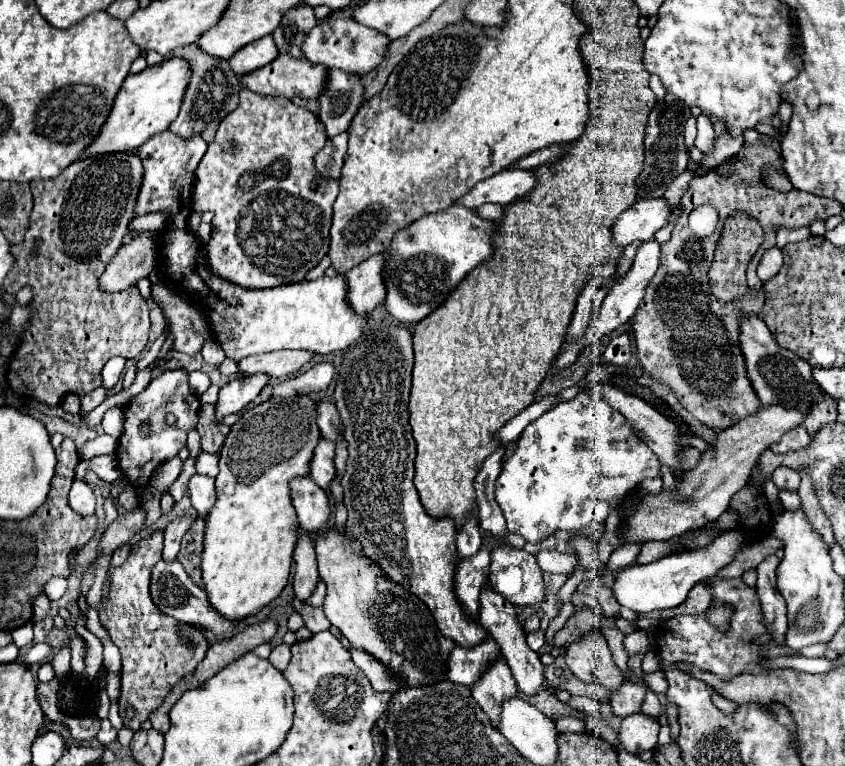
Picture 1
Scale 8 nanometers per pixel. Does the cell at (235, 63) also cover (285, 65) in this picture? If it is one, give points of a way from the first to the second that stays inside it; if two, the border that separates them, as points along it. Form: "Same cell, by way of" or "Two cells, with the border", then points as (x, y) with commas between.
Two cells, with the border (241, 77), (251, 75), (255, 71), (260, 71), (260, 68), (268, 67), (268, 64), (276, 60), (279, 53)

